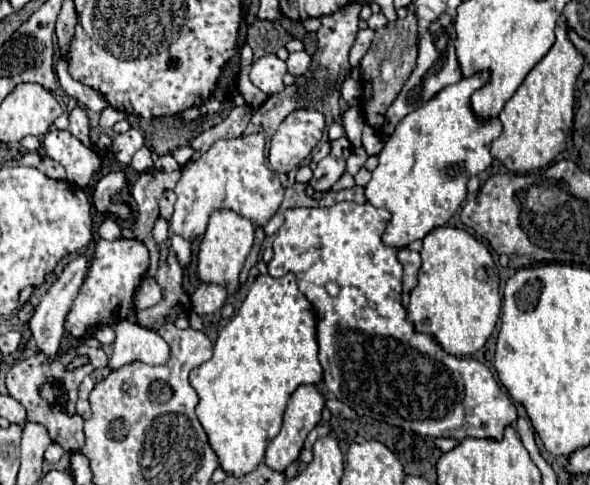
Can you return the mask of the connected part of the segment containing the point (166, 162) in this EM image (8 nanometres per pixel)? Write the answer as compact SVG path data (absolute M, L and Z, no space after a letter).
M165 154L165 156L159 156L159 158L155 160L155 168L157 168L157 170L165 170L165 172L171 172L171 170L179 168L179 164L175 162L175 158L173 158L171 154Z

